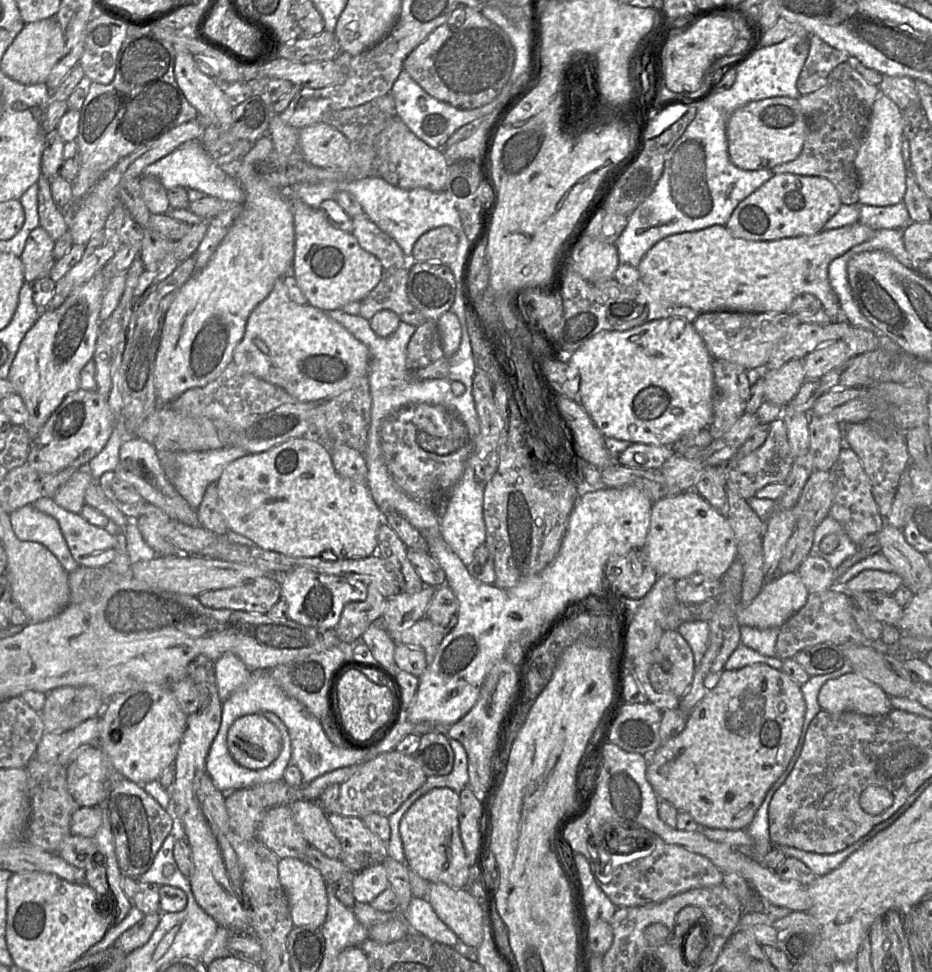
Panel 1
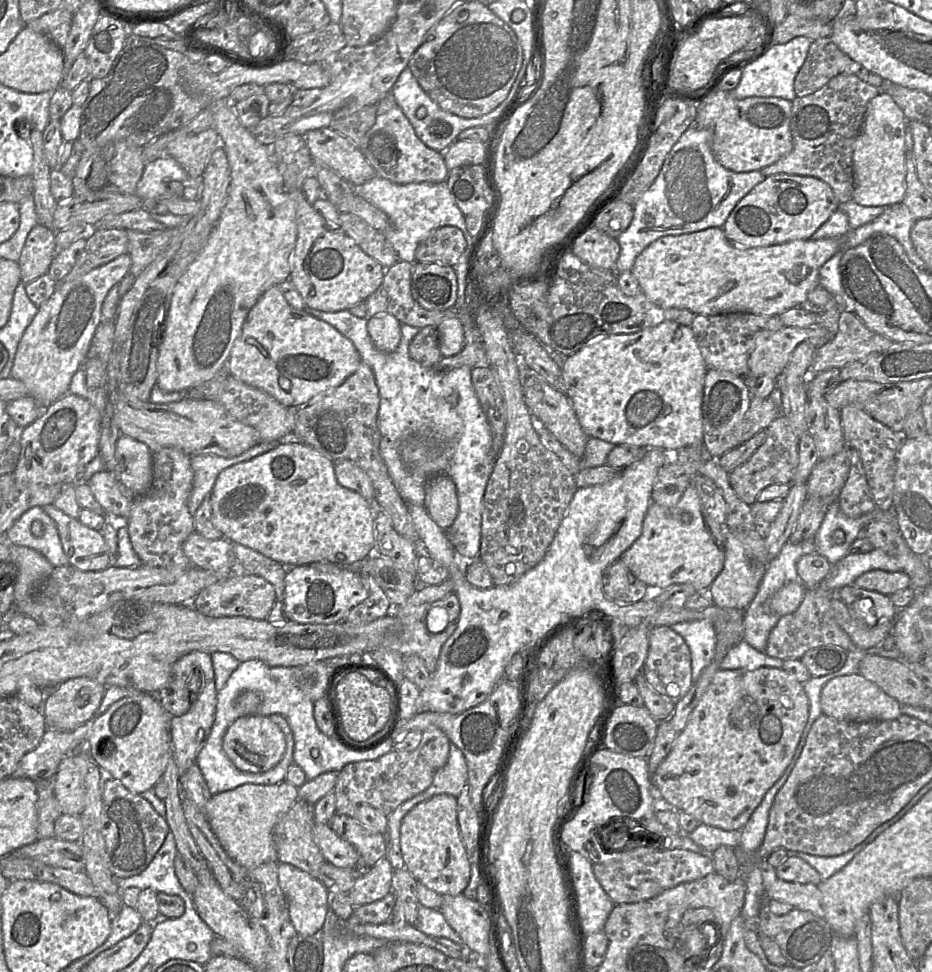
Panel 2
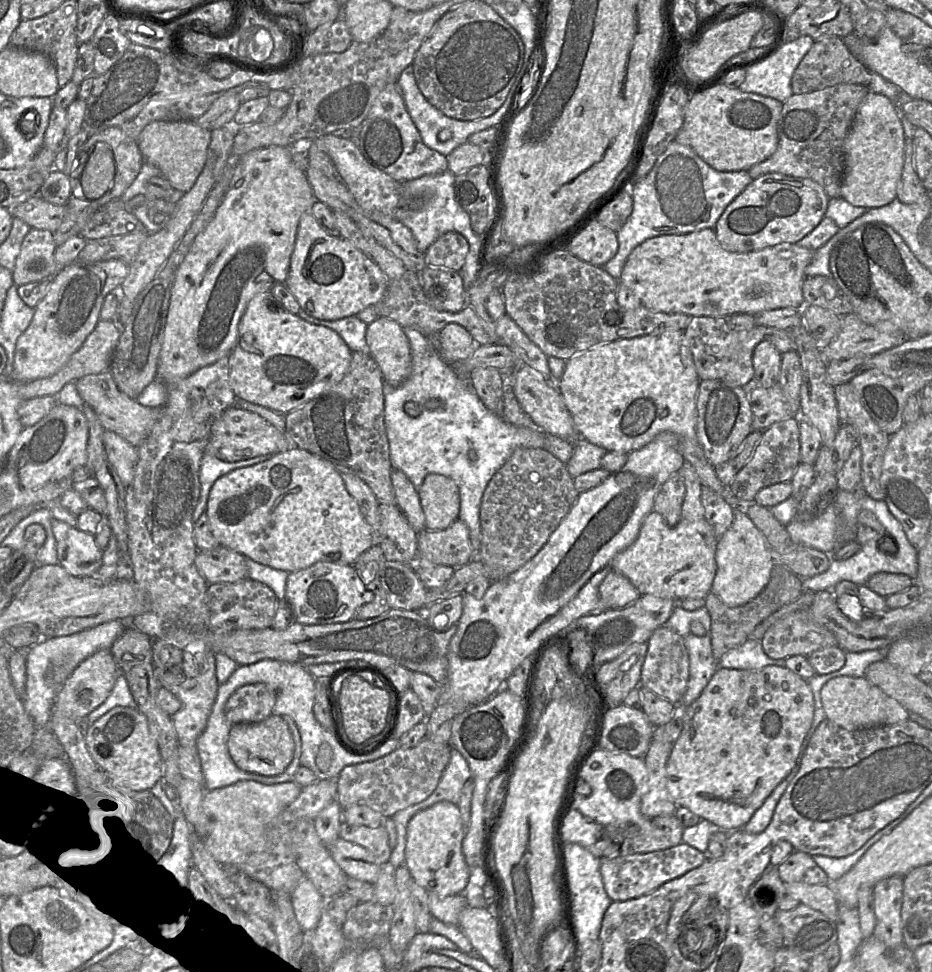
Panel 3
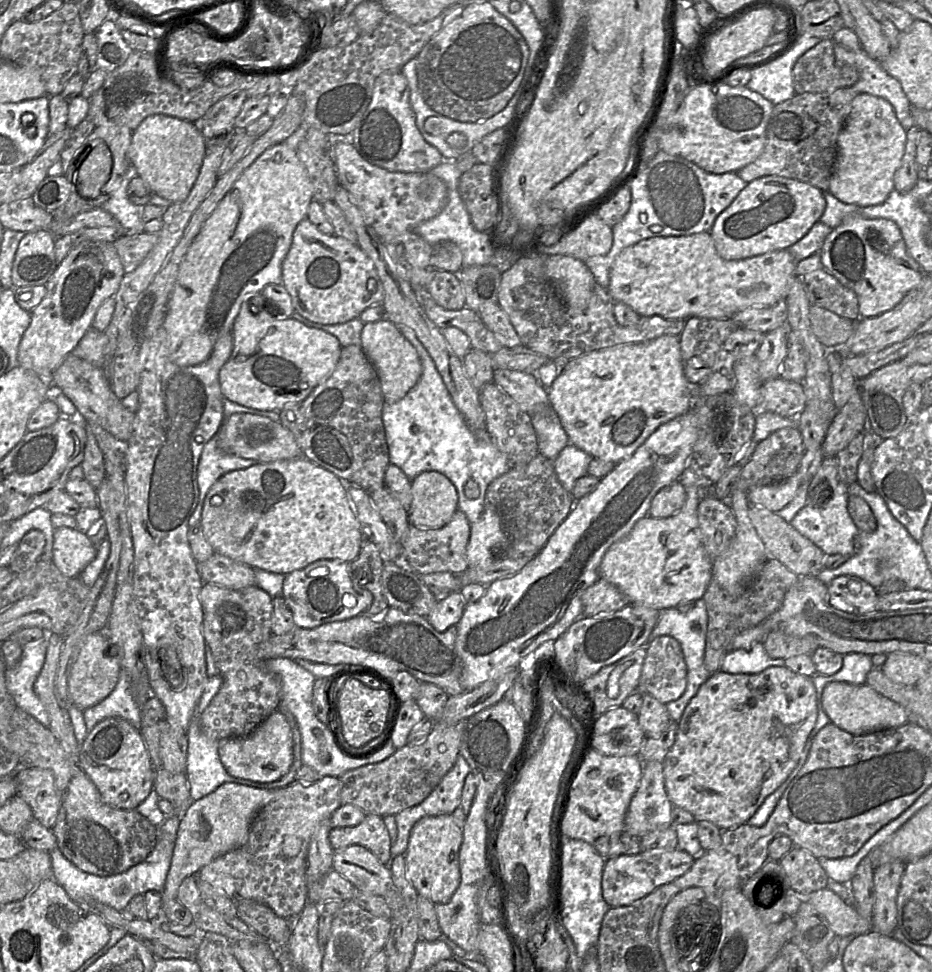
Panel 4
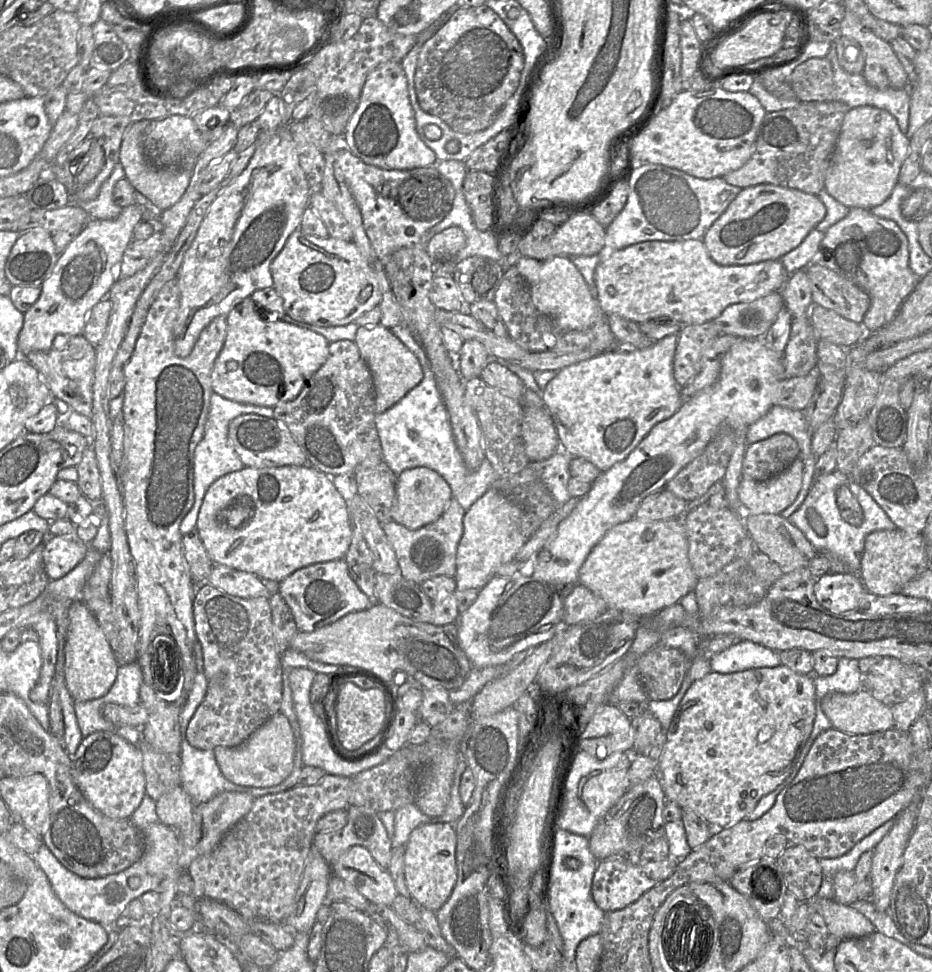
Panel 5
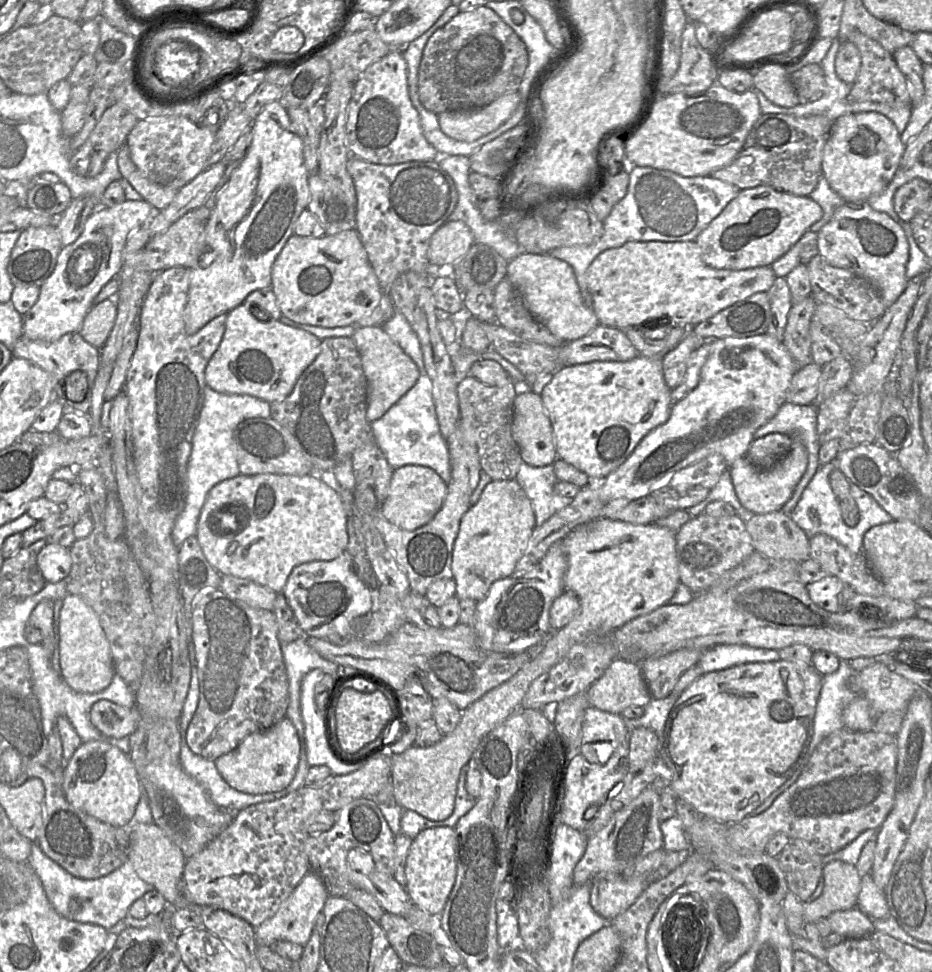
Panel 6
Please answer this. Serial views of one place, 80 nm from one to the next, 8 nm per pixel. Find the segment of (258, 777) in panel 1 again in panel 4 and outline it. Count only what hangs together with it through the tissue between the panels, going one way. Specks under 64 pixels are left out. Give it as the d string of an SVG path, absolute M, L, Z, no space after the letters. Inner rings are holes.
M279 702L277 711L280 712L286 718L286 721L288 722L292 732L293 762L289 768L289 771L283 777L274 782L268 782L268 783L254 782L242 778L235 778L229 775L219 758L218 754L219 741L215 739L214 741L212 741L209 737L207 737L203 729L201 728L200 715L193 714L187 730L188 748L187 748L187 763L185 770L185 775L188 781L189 791L192 801L199 800L209 795L210 793L214 792L219 786L226 783L236 783L259 789L281 789L295 782L296 773L298 769L302 766L300 732L298 730L298 726L293 714L289 711L287 707L285 707ZM209 742L214 742L214 743L209 744Z

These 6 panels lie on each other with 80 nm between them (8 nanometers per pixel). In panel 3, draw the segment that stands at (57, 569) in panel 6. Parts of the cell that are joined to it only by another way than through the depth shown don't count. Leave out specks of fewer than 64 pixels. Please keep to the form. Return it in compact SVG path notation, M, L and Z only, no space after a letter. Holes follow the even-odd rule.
M51 519L55 537L58 565L75 577L96 576L102 564L103 551L97 546L94 534Z

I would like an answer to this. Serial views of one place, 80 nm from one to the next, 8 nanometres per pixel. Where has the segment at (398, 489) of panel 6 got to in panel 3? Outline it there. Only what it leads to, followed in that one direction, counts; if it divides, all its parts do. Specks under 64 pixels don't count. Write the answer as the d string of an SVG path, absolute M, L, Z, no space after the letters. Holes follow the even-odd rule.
M429 474L418 489L429 531L442 531L458 519L460 496L457 484L441 474Z

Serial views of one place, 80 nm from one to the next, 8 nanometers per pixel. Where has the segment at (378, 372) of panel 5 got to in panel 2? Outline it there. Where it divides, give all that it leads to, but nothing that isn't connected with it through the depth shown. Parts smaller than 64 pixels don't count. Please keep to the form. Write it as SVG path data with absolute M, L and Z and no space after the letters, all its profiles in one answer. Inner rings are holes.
M381 314L368 319L369 336L377 350L394 352L401 340L401 323L390 314Z

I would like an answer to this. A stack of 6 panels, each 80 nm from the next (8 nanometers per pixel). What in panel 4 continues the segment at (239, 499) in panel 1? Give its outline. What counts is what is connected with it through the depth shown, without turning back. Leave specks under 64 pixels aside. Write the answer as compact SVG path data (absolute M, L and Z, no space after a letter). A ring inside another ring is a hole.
M302 456L223 475L207 493L200 525L214 553L284 576L319 560L350 563L364 539L345 482Z

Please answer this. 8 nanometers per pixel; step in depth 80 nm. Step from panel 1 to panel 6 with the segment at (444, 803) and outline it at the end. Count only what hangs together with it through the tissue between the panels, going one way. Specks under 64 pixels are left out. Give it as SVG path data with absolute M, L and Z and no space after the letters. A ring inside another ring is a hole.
M432 827L412 839L405 864L405 889L415 906L433 916L440 916L456 878L456 834L452 827Z

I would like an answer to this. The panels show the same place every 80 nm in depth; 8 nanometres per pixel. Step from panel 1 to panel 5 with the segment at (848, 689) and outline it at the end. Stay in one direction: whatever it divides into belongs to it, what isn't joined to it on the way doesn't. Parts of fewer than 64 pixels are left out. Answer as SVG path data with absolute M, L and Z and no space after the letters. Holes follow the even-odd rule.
M865 689L854 694L829 692L821 705L832 727L848 734L870 734L894 727L891 707Z

